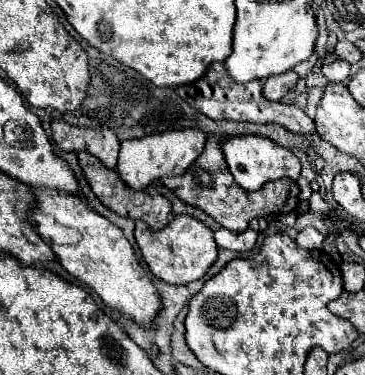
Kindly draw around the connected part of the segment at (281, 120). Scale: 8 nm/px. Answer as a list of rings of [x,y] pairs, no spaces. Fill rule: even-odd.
[[[213,63],[205,75],[201,79],[197,79],[191,85],[181,85],[177,87],[177,93],[183,97],[183,101],[187,101],[191,107],[199,109],[201,113],[205,113],[211,119],[225,119],[225,121],[253,121],[253,123],[269,123],[275,121],[279,125],[283,125],[285,129],[289,129],[291,133],[297,135],[315,135],[315,123],[313,119],[309,119],[299,107],[295,105],[281,105],[281,103],[273,103],[267,101],[261,95],[261,81],[251,81],[251,83],[235,83],[229,79],[223,63]]]

